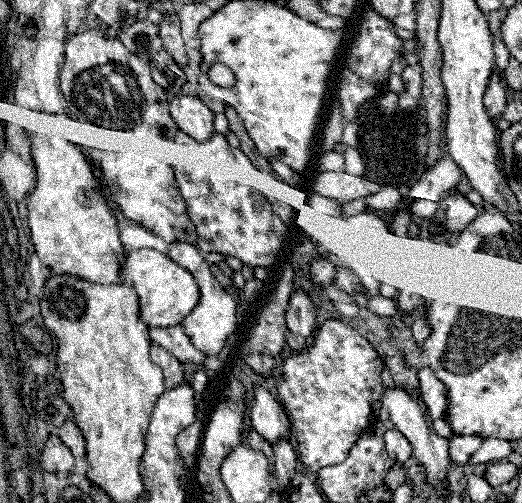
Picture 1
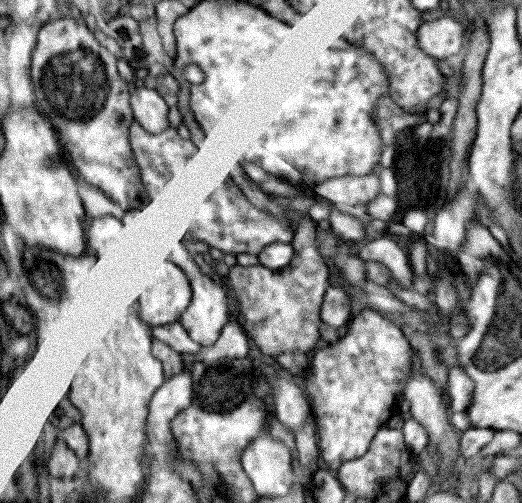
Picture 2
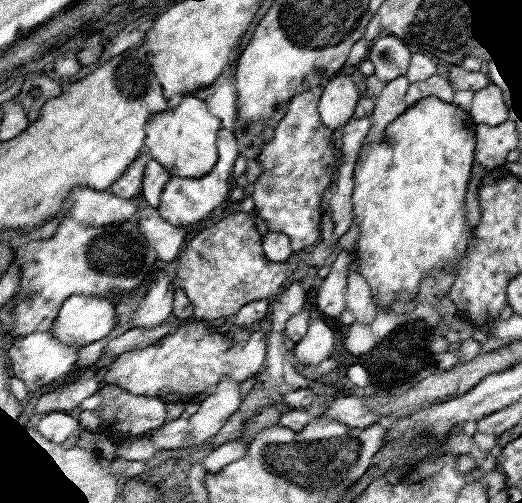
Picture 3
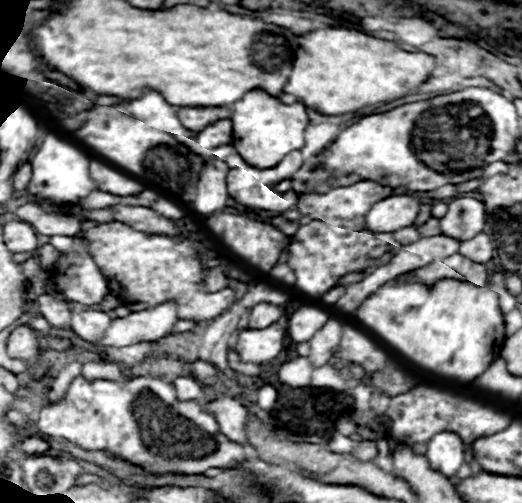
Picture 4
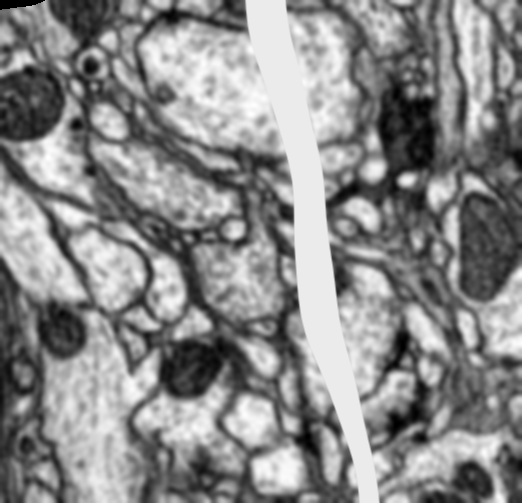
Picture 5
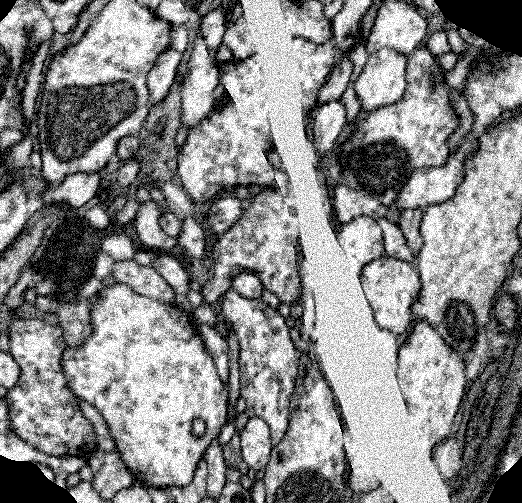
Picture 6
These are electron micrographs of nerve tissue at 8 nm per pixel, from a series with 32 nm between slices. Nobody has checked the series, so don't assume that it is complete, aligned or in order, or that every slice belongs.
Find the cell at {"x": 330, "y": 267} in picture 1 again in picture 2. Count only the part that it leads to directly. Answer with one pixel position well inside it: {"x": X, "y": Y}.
{"x": 353, "y": 268}

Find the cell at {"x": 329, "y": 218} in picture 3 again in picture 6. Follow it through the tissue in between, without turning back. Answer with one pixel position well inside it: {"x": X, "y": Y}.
{"x": 205, "y": 314}

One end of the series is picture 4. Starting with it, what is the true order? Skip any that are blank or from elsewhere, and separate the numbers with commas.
4, 3, 5, 6, 2, 1

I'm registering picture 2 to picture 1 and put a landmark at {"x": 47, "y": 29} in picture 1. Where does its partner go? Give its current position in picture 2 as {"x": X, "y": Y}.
{"x": 22, "y": 16}

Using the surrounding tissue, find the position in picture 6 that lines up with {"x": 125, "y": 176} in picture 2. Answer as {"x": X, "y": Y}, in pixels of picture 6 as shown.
{"x": 306, "y": 400}

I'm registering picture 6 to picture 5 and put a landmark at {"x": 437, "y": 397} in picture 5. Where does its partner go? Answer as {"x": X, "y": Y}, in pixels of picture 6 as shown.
{"x": 221, "y": 2}

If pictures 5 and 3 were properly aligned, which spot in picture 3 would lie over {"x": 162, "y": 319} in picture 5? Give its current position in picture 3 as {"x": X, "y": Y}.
{"x": 160, "y": 203}

